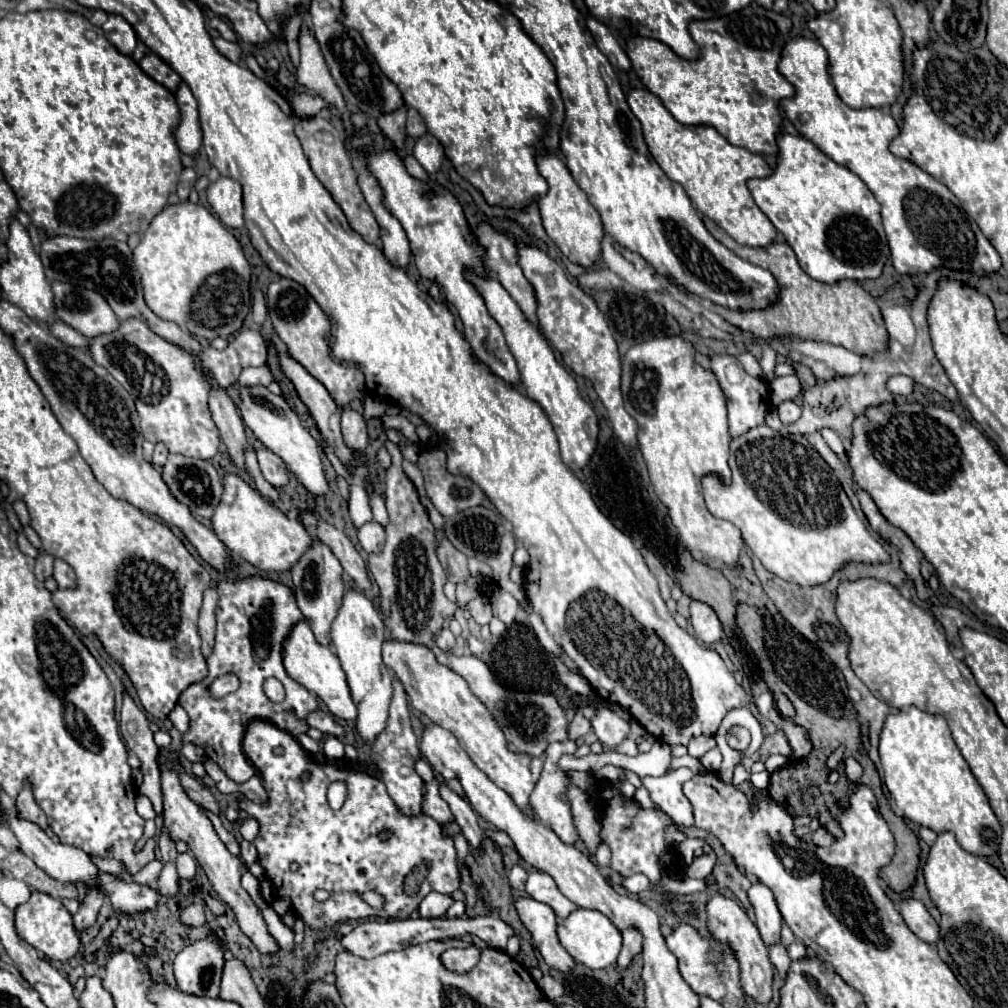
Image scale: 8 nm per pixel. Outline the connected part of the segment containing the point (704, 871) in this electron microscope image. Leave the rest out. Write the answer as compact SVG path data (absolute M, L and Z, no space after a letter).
M712 850L708 855L695 858L686 871L686 876L690 878L705 879L712 873L712 869L717 861L716 854Z

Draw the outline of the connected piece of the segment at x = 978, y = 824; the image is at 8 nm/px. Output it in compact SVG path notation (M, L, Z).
M904 707L886 717L878 745L884 783L904 817L932 831L952 831L960 847L968 853L988 857L998 851L1000 823L988 803L988 797L968 763L960 755L946 719L916 707Z

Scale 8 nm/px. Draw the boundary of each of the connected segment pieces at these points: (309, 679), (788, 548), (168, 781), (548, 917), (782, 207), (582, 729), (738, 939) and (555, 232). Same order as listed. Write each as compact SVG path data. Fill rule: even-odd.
M298 621L290 629L288 637L282 643L282 661L284 661L288 675L294 681L298 681L300 685L304 685L310 693L318 695L326 703L326 707L330 709L332 715L336 715L344 721L356 719L358 711L356 711L356 705L352 703L350 689L348 689L348 683L346 683L346 673L342 671L338 657L332 653L330 647L324 647L314 639L314 633L310 631L306 621Z
M768 425L754 427L730 441L728 463L732 469L732 483L724 483L718 475L702 477L706 507L714 517L726 519L740 529L744 543L770 573L790 583L812 587L830 579L844 561L860 561L860 563L888 561L888 553L858 519L834 471L818 455L818 451L806 441L804 435L784 433L782 437L780 431L774 431Z
M162 771L162 793L164 793L164 823L166 823L166 827L170 827L170 835L174 835L174 841L182 839L182 841L186 841L190 845L190 849L194 851L198 863L204 867L204 871L206 871L206 875L208 875L214 891L218 893L218 897L226 905L230 905L234 909L234 913L238 917L240 929L254 941L254 945L262 953L274 953L278 949L276 939L268 933L268 927L266 927L262 915L258 913L254 901L250 899L250 895L240 885L240 875L244 871L244 863L226 849L226 845L216 835L210 819L182 791L178 775L174 775L174 771Z
M528 895L518 897L514 901L514 905L516 905L520 921L532 935L532 945L540 951L544 961L558 971L572 969L574 959L568 955L568 951L560 945L560 941L556 937L554 911L546 903L540 903Z
M782 133L778 135L776 143L778 155L772 175L764 179L748 179L746 185L760 211L772 221L772 225L784 235L786 243L796 253L800 267L812 279L822 283L834 283L840 279L860 281L880 277L882 267L890 257L890 249L886 243L886 233L882 229L880 205L866 187L866 183L848 167L834 163L828 155L824 155L812 141L808 141L802 135Z
M580 713L572 719L572 723L569 724L568 737L569 739L565 742L556 742L550 744L550 747L546 749L546 763L544 763L544 769L542 769L542 775L530 795L530 805L532 809L536 811L536 817L540 823L548 825L564 843L568 845L574 845L580 841L580 835L578 835L578 829L574 825L574 817L572 817L572 811L570 811L570 803L568 803L568 797L566 797L566 789L570 785L574 787L588 787L594 777L590 773L584 773L584 771L562 771L558 767L558 759L562 755L576 751L577 745L576 740L581 737L585 737L591 730L591 723L588 719L584 719ZM566 777L568 777L568 783L566 783Z
M714 893L706 901L706 923L708 931L724 943L730 943L734 953L738 955L740 967L742 967L742 987L748 997L752 997L758 1003L770 1003L772 1001L772 979L774 979L774 967L768 959L768 949L758 933L758 927L748 919L746 911L730 897L722 893Z
M554 153L538 155L536 165L538 165L540 175L548 183L548 193L538 199L542 225L548 233L548 237L560 247L560 251L570 261L580 263L584 267L590 267L600 255L600 241L602 241L602 235L604 235L598 211L588 201L586 193L576 185L576 181L572 179L568 167L564 165L564 161L558 155L554 155Z

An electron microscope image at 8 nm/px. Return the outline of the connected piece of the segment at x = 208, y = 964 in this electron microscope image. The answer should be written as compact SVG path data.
M202 939L184 947L174 959L174 977L178 989L196 997L218 997L220 975L224 967L222 941Z

